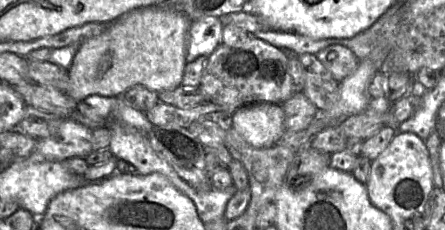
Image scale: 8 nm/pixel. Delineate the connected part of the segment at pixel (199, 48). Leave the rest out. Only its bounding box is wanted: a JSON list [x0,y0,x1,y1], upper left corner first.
[186,16,223,63]

